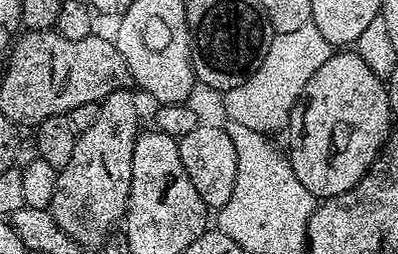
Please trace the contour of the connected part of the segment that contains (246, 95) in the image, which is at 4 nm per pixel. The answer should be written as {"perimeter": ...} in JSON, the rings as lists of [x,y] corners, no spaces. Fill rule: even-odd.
{"perimeter":[[[311,22],[299,30],[275,33],[270,50],[266,50],[266,58],[262,58],[262,66],[258,66],[242,86],[234,86],[223,93],[225,117],[265,134],[273,134],[279,128],[280,131],[287,129],[294,106],[306,90],[306,82],[314,78],[314,70],[331,58],[333,51],[333,45],[318,34],[318,26]]]}

